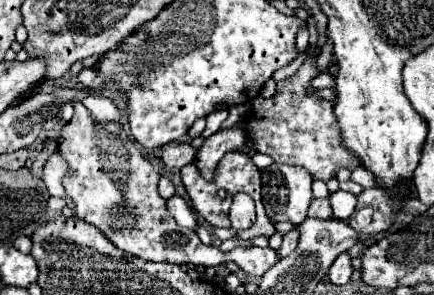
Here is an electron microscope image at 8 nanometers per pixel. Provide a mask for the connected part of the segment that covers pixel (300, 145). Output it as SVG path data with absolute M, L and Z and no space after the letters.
M319 45L311 47L312 57L308 58L291 77L276 84L273 97L255 97L247 115L247 137L255 145L257 153L273 157L277 163L299 165L311 173L313 179L329 181L339 169L355 169L361 161L341 145L341 131L335 119L334 104L309 94L311 80L321 73L316 66L320 54Z

